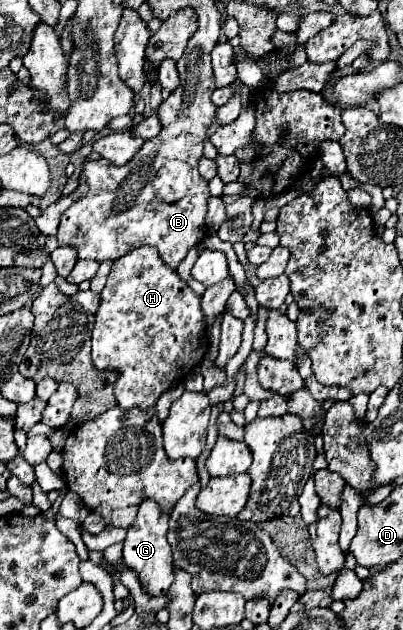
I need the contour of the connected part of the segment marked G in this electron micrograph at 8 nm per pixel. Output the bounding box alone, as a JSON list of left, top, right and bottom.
[123,499,173,595]

